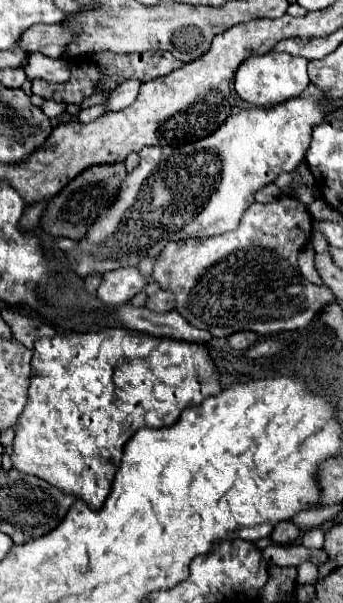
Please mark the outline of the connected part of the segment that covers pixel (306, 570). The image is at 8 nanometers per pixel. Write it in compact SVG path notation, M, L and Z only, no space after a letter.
M305 562L297 567L296 585L316 584L318 582L318 568L311 562Z

